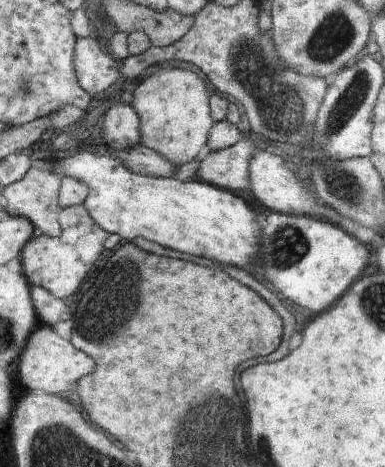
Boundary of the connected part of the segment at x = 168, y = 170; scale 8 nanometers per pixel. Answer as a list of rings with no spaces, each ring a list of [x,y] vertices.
[[[141,143],[131,149],[121,151],[110,151],[115,157],[123,159],[123,165],[131,169],[133,173],[149,177],[173,178],[175,165],[169,163],[168,159],[161,157],[159,153],[143,147]]]

